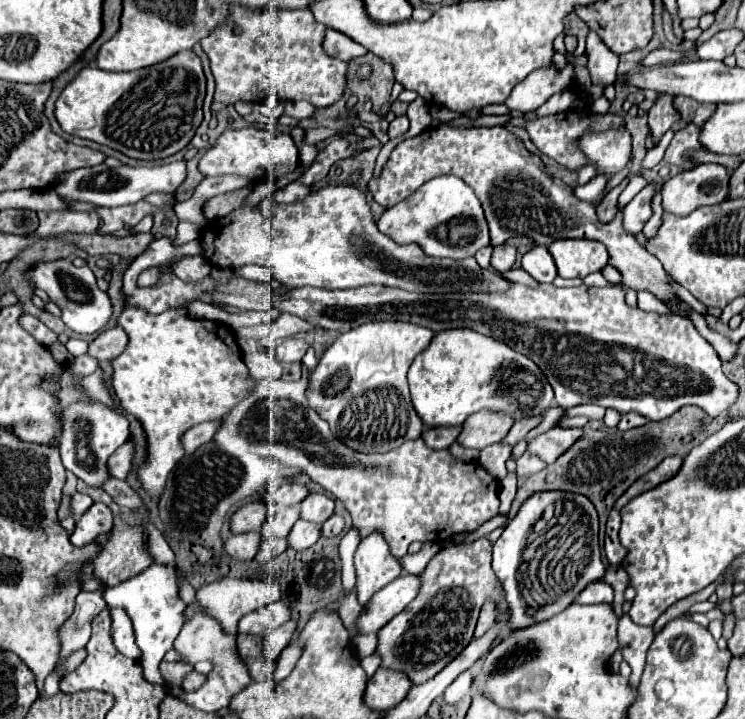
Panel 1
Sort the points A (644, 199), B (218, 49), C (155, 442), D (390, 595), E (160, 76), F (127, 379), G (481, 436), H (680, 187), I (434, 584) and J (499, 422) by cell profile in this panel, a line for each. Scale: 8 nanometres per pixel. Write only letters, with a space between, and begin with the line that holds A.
A
B
C F
D
E
G J
H
I

